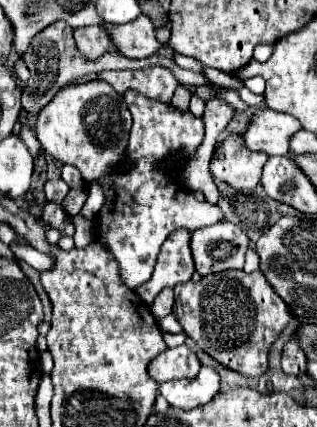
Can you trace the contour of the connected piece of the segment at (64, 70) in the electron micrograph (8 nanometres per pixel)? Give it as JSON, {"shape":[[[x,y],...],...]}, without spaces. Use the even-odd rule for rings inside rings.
{"shape":[[[54,22],[50,24],[48,28],[44,28],[40,34],[34,36],[32,44],[30,44],[30,50],[26,52],[24,56],[26,60],[26,66],[30,68],[30,80],[26,82],[24,86],[24,92],[22,92],[22,108],[26,112],[32,112],[32,114],[38,114],[64,86],[68,86],[70,82],[86,76],[86,74],[92,74],[92,72],[102,72],[102,70],[122,70],[122,68],[142,68],[142,66],[166,66],[168,70],[174,70],[174,78],[178,78],[180,84],[184,84],[186,88],[194,88],[194,86],[212,86],[212,82],[202,76],[202,74],[196,74],[196,72],[190,72],[190,70],[182,70],[180,66],[174,64],[172,58],[164,58],[164,56],[150,56],[150,58],[140,58],[140,60],[132,60],[132,58],[126,58],[118,52],[110,52],[110,54],[102,54],[102,58],[82,58],[82,54],[78,54],[78,46],[74,42],[74,30],[66,24],[66,22]]]}

